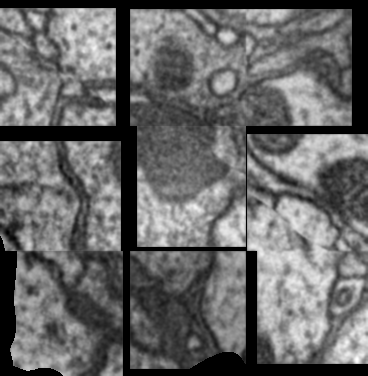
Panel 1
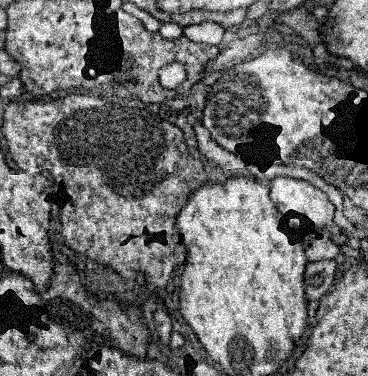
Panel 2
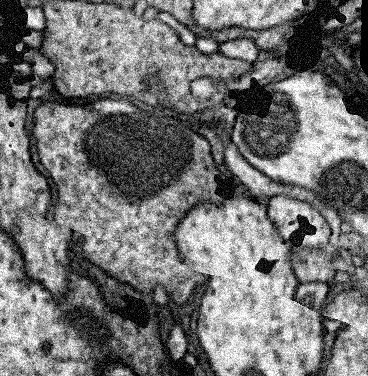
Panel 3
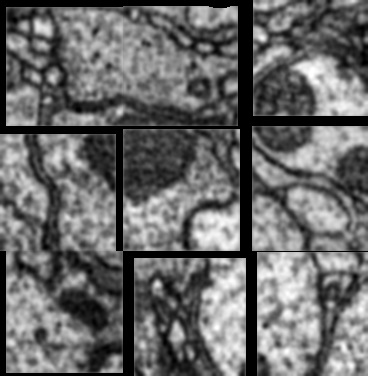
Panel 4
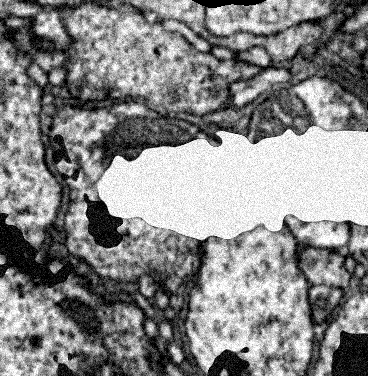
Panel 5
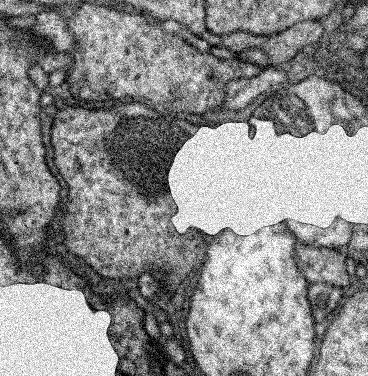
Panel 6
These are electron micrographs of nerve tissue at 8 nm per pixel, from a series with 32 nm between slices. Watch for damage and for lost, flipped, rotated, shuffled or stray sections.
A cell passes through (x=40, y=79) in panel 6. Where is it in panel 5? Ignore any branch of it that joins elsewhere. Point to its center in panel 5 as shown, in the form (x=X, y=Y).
(x=35, y=73)

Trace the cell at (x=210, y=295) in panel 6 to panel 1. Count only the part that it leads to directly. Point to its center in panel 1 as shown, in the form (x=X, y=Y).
(x=268, y=296)

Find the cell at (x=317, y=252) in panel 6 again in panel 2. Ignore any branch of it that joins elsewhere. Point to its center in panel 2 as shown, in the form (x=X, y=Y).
(x=320, y=245)

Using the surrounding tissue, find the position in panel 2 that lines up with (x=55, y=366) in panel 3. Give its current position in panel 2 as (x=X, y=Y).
(x=42, y=355)

